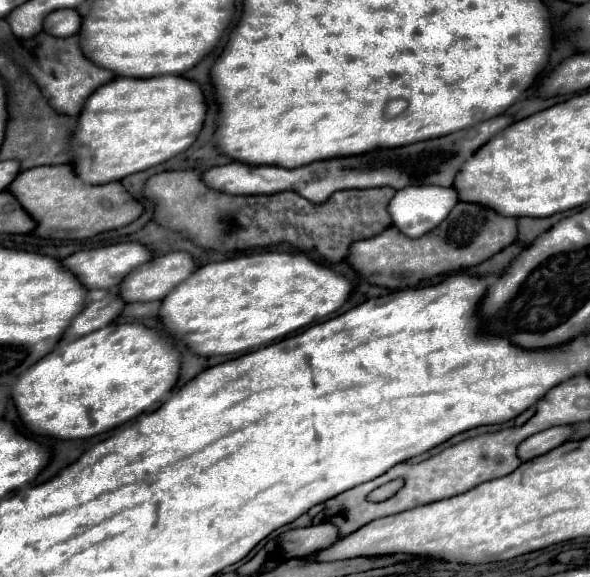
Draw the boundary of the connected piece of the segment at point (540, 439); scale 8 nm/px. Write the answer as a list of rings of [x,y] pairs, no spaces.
[[[561,425],[561,427],[551,427],[551,429],[545,429],[537,435],[531,435],[529,439],[525,439],[519,447],[517,447],[517,457],[521,461],[531,461],[533,457],[539,457],[539,455],[545,455],[547,451],[555,449],[557,445],[565,443],[571,435],[571,429]]]

